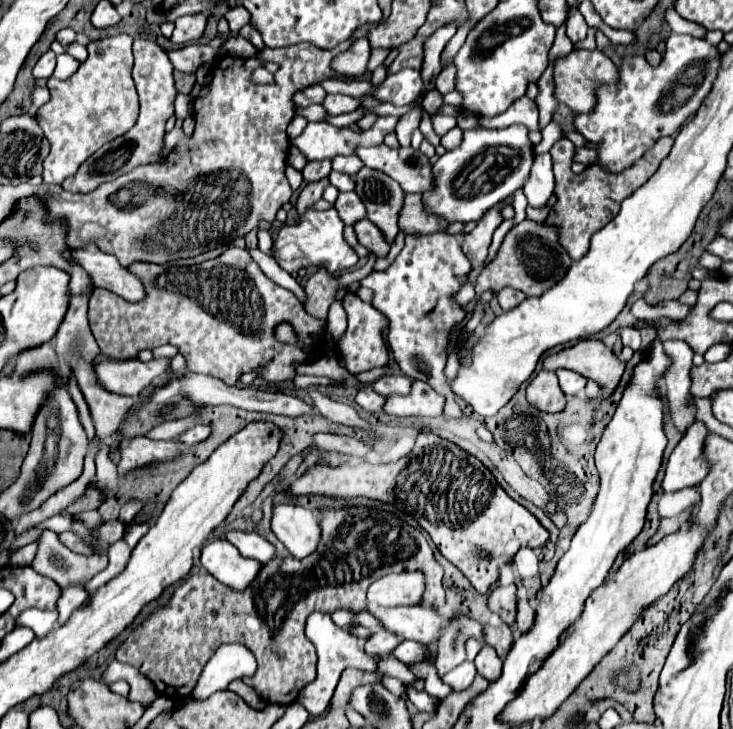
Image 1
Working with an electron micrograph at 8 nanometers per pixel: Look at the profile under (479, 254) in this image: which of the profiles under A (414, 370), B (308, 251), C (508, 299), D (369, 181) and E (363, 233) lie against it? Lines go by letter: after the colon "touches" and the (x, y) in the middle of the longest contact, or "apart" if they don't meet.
A: touches (467, 257)
B: apart
C: apart
D: apart
E: apart

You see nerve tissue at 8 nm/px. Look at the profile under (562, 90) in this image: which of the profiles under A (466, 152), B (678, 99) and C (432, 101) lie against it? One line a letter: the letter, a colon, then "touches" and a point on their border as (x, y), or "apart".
A: apart
B: touches (594, 92)
C: apart

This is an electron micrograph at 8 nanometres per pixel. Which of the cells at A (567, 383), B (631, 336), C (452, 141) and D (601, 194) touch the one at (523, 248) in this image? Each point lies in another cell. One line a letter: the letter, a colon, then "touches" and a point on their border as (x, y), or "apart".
A: apart
B: apart
C: apart
D: touches (558, 240)

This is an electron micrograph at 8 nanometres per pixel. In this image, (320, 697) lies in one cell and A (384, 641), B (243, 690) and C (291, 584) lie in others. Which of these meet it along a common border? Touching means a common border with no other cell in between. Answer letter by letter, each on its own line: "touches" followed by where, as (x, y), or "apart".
A: touches (368, 653)
B: apart
C: touches (313, 649)

